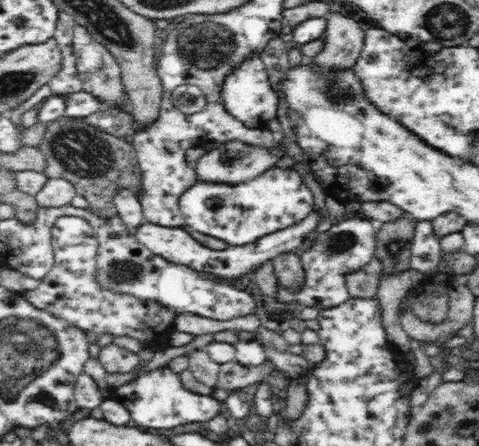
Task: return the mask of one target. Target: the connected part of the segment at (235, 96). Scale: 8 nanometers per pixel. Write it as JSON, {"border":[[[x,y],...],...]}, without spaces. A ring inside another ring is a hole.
{"border":[[[250,53],[224,79],[222,101],[224,101],[226,113],[230,113],[234,119],[243,123],[248,129],[266,130],[268,122],[277,118],[278,100],[278,94],[272,89],[268,73],[258,53]]]}

